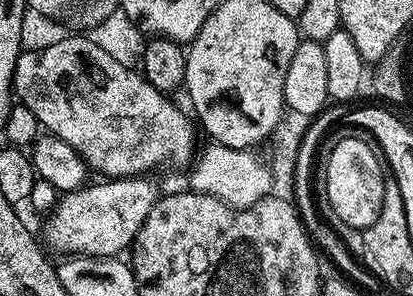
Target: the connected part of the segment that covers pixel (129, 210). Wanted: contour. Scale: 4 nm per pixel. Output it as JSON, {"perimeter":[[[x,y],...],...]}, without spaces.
{"perimeter":[[[147,177],[107,179],[99,181],[103,183],[92,182],[80,191],[60,194],[58,203],[46,216],[47,224],[41,234],[46,250],[56,251],[59,257],[95,255],[109,259],[122,256],[134,244],[145,217],[149,217],[149,209],[161,198],[161,191],[149,180]]]}

